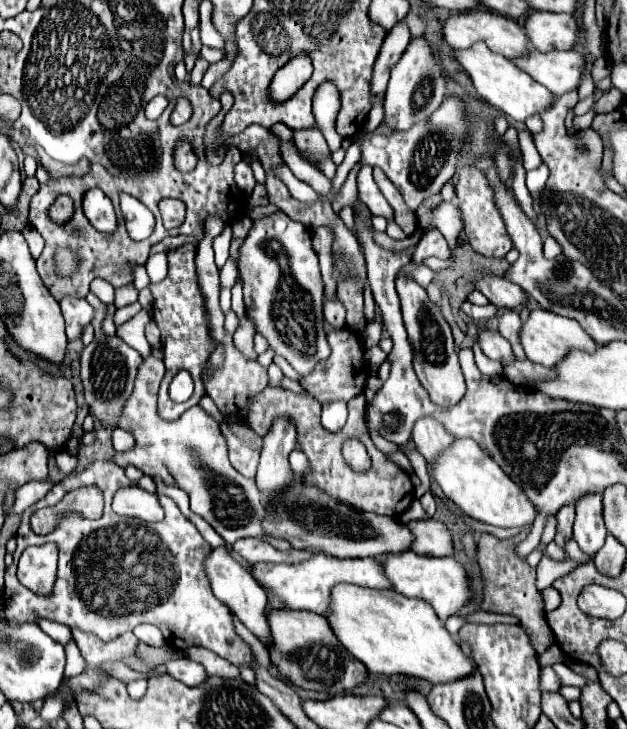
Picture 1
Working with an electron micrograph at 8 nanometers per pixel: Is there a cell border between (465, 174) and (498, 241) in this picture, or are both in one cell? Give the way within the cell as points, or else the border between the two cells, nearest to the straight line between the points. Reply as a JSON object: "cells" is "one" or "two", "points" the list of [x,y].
{"cells":"one","points":[[467,191]]}

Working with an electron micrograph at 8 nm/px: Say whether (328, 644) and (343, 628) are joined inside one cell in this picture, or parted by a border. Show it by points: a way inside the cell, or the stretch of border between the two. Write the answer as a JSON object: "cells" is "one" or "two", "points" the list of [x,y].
{"cells":"two","points":[[325,616],[338,641],[358,661],[361,661],[366,666],[368,673]]}

